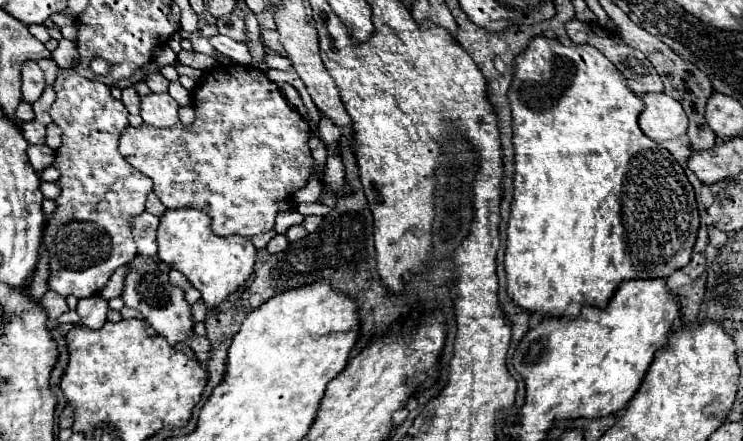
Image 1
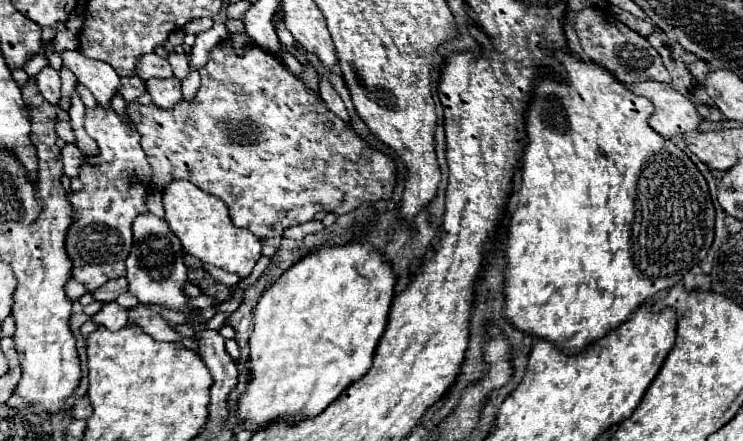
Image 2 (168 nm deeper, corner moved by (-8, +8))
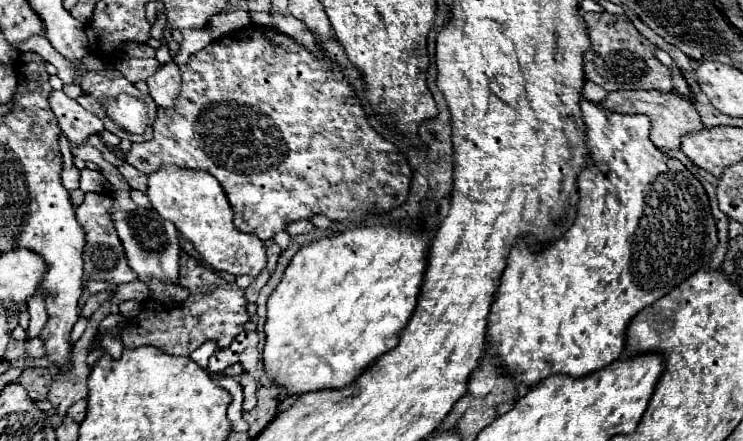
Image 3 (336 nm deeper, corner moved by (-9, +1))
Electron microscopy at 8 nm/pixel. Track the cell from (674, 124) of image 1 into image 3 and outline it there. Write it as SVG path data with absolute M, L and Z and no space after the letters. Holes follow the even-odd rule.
M620 90L620 92L610 92L602 102L604 108L614 110L614 112L626 112L626 114L646 114L652 122L650 130L650 140L656 148L668 152L672 148L680 148L680 138L692 132L702 130L700 116L694 108L694 104L674 92L660 92L660 90Z

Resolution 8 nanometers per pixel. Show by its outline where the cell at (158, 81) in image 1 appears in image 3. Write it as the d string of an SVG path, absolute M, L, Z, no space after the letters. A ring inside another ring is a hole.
M128 58L122 60L118 64L118 70L130 80L130 82L138 82L138 80L146 80L148 76L152 76L162 64L156 58L146 58L146 60L138 60L138 58Z

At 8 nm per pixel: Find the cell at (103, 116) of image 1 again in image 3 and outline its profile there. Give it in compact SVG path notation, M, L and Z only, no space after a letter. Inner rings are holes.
M88 192L84 202L76 208L76 218L84 226L84 278L86 280L106 280L112 284L124 284L124 282L134 282L136 274L128 268L126 256L124 256L124 246L120 244L120 238L116 234L116 228L112 224L110 208L114 204L112 192Z

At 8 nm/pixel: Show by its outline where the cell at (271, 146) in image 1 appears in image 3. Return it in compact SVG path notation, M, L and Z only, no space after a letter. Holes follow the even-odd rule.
M248 26L240 32L232 32L216 42L212 42L208 48L196 52L190 56L188 64L180 68L182 72L182 88L180 96L176 100L176 108L158 108L158 118L154 122L154 136L148 142L142 144L132 144L126 162L138 168L144 174L152 174L158 168L164 166L178 166L178 168L190 168L190 170L204 170L212 174L220 186L224 188L232 210L234 210L234 226L240 232L250 232L256 234L260 240L272 240L274 234L280 230L286 230L288 224L298 222L298 220L310 220L316 214L324 214L334 222L362 222L370 214L384 214L390 212L392 208L400 206L410 190L410 168L406 158L398 152L398 148L384 140L364 118L362 106L356 102L352 86L344 80L342 72L330 62L322 62L314 58L306 48L298 46L298 42L282 32L276 32L272 28L262 28L262 26Z

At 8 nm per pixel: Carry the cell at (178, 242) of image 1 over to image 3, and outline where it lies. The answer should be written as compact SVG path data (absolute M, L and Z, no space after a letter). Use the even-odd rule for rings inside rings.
M160 168L148 176L148 198L152 208L168 222L172 222L178 232L196 248L202 260L218 272L228 272L232 276L258 276L266 266L264 242L252 234L240 234L232 224L230 202L210 174L194 172L184 168Z

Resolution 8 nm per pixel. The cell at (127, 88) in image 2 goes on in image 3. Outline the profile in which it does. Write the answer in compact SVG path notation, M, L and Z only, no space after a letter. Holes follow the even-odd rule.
M104 69L86 72L82 76L80 86L82 86L82 94L78 96L78 104L88 108L88 111L94 112L96 116L100 116L107 131L116 134L120 139L128 139L132 143L142 143L152 138L151 127L148 127L142 135L132 135L118 128L103 110L100 100L104 100L104 98L114 98L114 96L120 96L120 94L130 94L130 96L140 98L134 84L128 82L118 70Z

